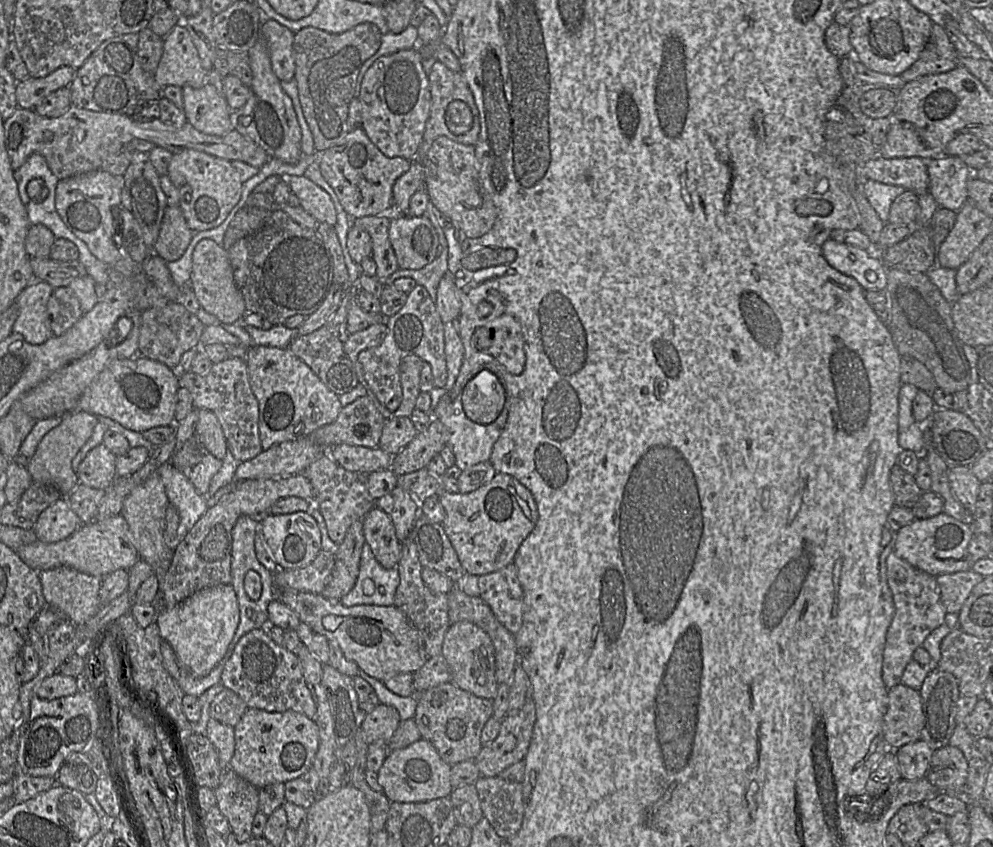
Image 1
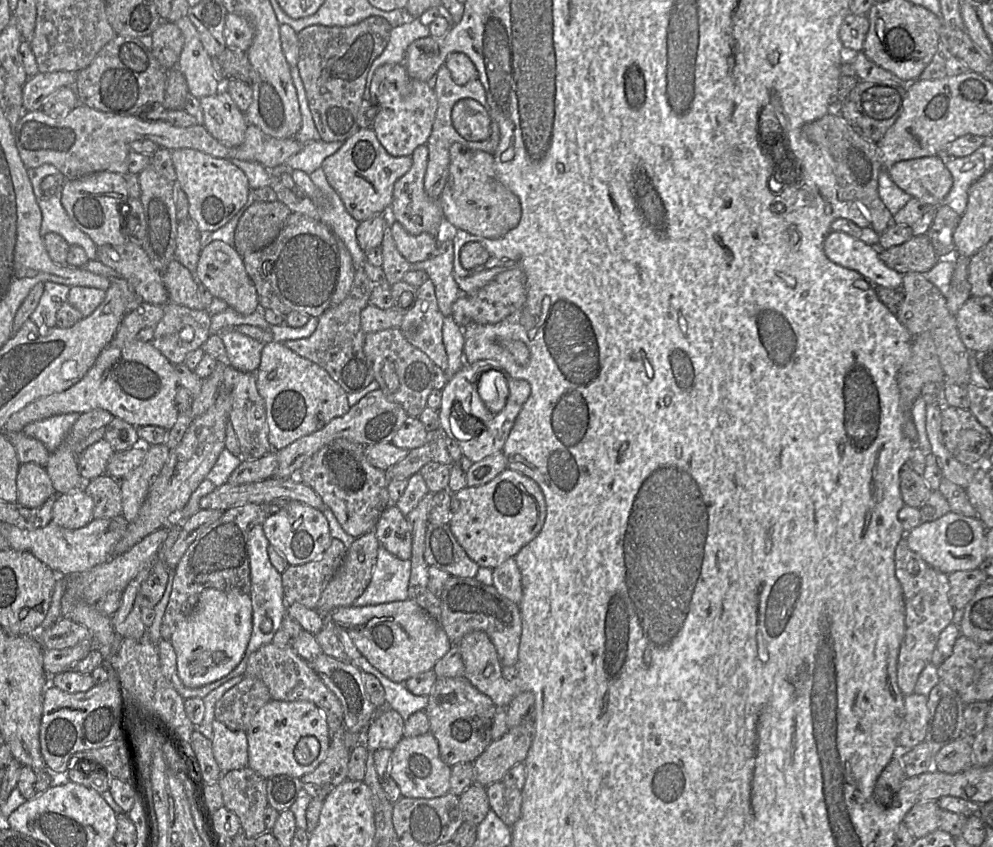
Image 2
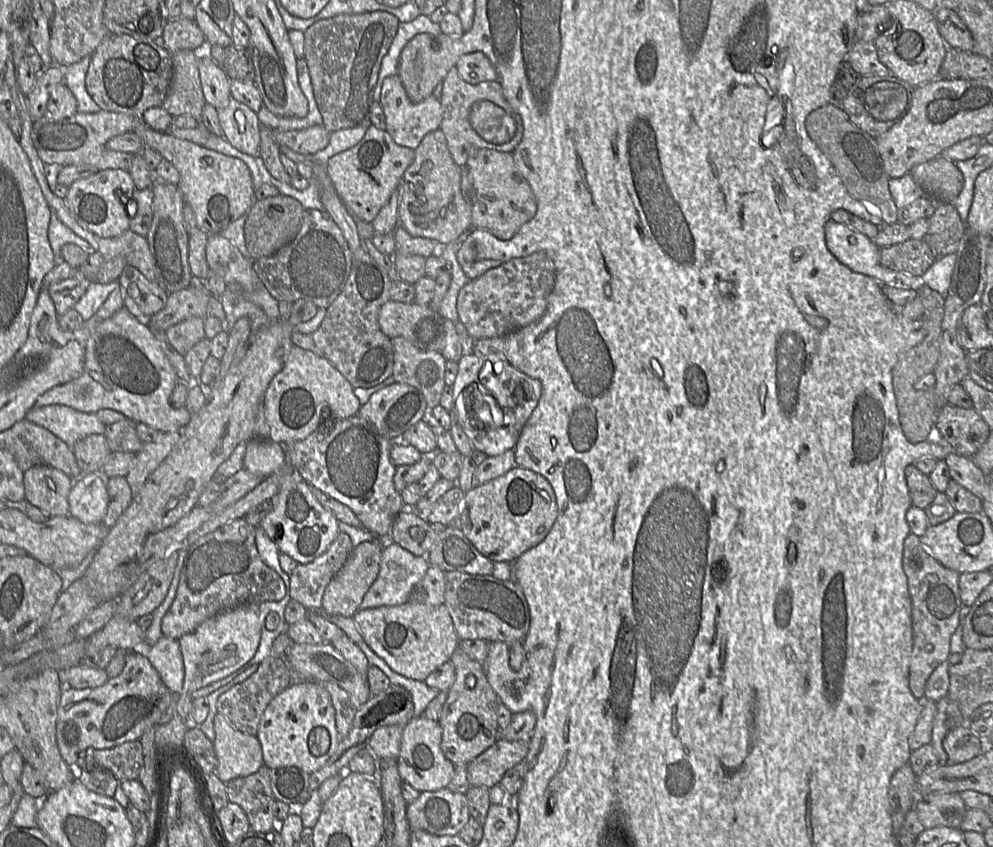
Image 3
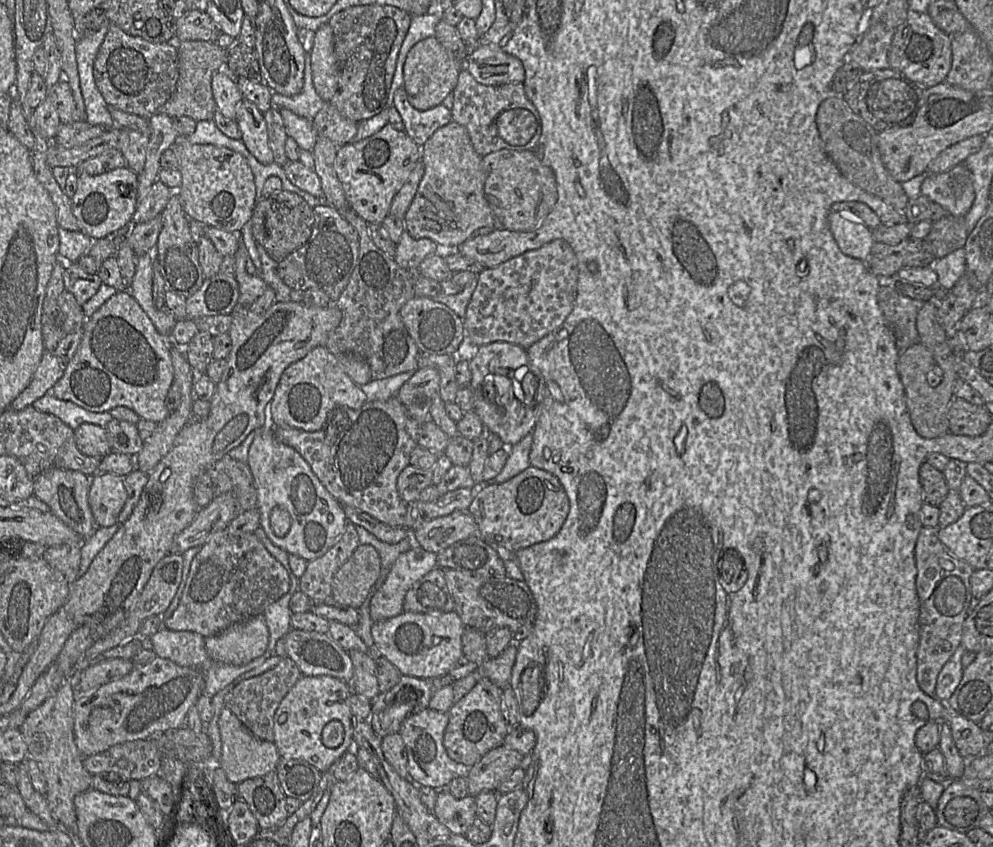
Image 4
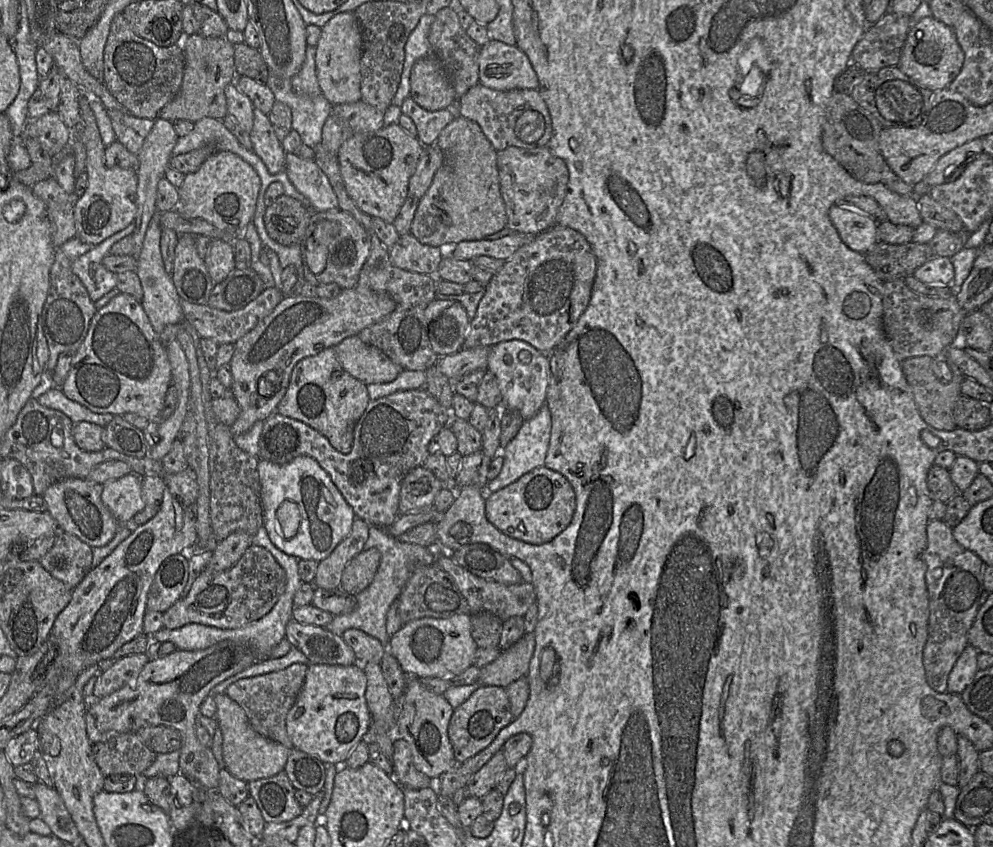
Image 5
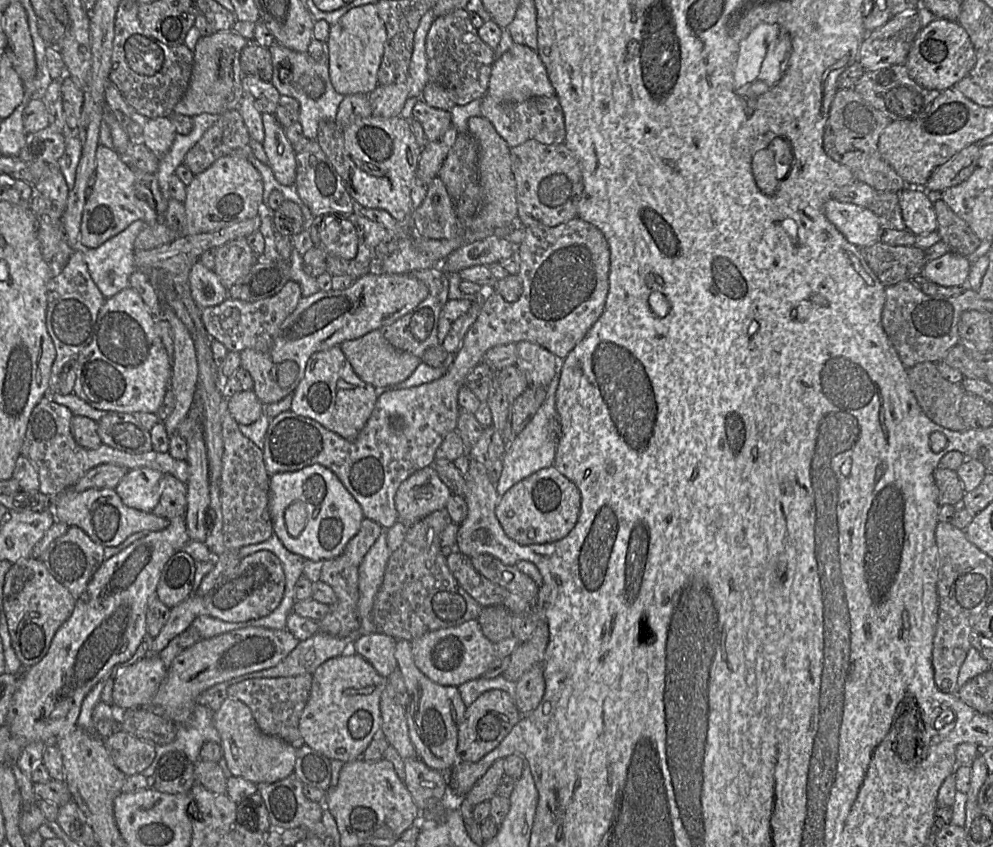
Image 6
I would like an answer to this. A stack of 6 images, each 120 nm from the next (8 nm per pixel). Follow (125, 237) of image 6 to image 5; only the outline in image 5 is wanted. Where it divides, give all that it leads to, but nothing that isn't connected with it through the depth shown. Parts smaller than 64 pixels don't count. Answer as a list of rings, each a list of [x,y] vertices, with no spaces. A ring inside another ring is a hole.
[[[132,222],[96,246],[84,243],[75,236],[57,249],[72,260],[70,269],[81,280],[93,302],[117,288],[117,273],[106,269],[102,260],[110,254],[113,244],[131,235],[134,229],[135,223]]]

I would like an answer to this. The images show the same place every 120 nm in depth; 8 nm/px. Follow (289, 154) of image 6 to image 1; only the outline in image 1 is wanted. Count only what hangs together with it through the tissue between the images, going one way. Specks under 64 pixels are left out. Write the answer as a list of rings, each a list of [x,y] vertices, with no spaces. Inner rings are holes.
[[[206,83],[200,88],[182,87],[183,112],[189,124],[205,134],[221,136],[233,130],[232,112],[224,94]]]

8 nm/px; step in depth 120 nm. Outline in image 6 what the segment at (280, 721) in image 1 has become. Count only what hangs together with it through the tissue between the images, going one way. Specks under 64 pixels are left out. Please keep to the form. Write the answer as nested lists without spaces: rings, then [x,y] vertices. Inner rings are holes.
[[[352,650],[326,660],[312,674],[310,695],[299,719],[305,744],[344,763],[361,758],[381,728],[380,698],[386,684],[387,679]]]

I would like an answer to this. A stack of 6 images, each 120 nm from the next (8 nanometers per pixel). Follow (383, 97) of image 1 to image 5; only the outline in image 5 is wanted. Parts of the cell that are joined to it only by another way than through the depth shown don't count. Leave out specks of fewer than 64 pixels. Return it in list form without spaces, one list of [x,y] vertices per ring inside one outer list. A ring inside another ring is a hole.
[[[407,97],[401,111],[416,125],[417,138],[423,145],[435,144],[441,131],[454,119],[448,108],[428,111],[420,107],[411,97]]]

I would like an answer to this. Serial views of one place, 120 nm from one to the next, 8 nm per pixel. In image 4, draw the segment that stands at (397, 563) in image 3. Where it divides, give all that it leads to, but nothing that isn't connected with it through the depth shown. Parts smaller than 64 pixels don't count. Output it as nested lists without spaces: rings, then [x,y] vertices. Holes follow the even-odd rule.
[[[414,546],[393,563],[383,584],[371,593],[369,611],[373,622],[403,612],[404,597],[413,584],[437,566],[437,553]]]

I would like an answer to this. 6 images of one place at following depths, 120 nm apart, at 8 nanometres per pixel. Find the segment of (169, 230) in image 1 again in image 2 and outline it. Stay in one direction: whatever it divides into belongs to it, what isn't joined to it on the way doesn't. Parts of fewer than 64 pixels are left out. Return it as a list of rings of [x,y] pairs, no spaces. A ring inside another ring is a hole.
[[[186,218],[178,222],[175,260],[180,262],[193,275],[202,250],[201,237],[202,233],[192,219]]]

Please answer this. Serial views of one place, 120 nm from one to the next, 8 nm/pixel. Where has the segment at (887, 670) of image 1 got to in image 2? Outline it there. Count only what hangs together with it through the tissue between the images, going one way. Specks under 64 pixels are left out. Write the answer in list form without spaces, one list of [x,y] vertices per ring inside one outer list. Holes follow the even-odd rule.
[[[902,538],[894,553],[895,576],[900,583],[905,608],[905,634],[897,661],[897,684],[904,696],[914,692],[922,670],[930,664],[941,632],[952,623],[954,608],[949,602],[948,575],[928,565]]]

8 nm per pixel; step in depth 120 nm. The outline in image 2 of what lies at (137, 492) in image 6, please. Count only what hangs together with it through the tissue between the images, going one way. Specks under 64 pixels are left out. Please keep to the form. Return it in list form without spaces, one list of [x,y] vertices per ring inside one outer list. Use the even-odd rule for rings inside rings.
[[[83,487],[57,496],[52,508],[51,522],[66,529],[79,529],[88,525],[93,517],[94,502]]]

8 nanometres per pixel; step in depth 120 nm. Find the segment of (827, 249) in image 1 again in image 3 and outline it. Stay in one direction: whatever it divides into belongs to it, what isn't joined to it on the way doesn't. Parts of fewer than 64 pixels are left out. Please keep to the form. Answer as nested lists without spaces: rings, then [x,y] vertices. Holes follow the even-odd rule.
[[[831,219],[825,223],[824,228],[827,248],[842,264],[846,265],[851,270],[870,276],[881,285],[892,285],[916,290],[919,290],[922,286],[921,277],[909,275],[901,271],[894,271],[883,266],[880,263],[880,248],[866,235]]]

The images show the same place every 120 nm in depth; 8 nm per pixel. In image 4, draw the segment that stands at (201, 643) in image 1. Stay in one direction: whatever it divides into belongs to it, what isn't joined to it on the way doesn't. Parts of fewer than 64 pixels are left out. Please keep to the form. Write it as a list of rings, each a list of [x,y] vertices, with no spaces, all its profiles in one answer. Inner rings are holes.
[[[262,614],[205,637],[205,647],[213,662],[240,666],[261,656],[268,640],[269,631]]]

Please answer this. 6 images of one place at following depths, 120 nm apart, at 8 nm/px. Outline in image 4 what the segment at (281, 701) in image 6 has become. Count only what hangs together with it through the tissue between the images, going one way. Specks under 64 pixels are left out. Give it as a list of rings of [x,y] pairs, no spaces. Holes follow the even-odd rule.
[[[288,657],[283,659],[272,669],[261,675],[240,682],[224,697],[224,707],[231,710],[237,718],[256,737],[273,742],[273,721],[275,712],[282,699],[303,676],[297,664]]]

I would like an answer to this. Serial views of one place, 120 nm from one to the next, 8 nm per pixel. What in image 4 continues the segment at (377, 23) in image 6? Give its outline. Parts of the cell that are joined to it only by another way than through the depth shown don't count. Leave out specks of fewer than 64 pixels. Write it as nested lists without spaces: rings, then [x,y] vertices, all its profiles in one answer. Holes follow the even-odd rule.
[[[325,23],[316,32],[310,51],[313,83],[318,95],[330,103],[338,90],[340,70],[332,27]]]

